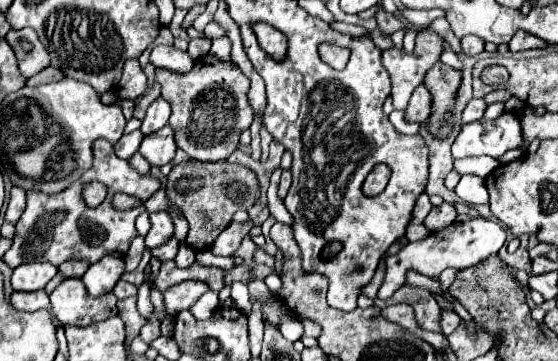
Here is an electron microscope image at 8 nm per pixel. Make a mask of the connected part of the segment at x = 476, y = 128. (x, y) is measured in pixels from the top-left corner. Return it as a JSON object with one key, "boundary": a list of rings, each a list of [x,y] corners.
{"boundary":[[[503,113],[493,121],[479,119],[475,123],[463,125],[453,143],[453,159],[473,155],[489,155],[493,159],[499,159],[505,151],[515,149],[521,143],[523,127],[519,115]]]}

